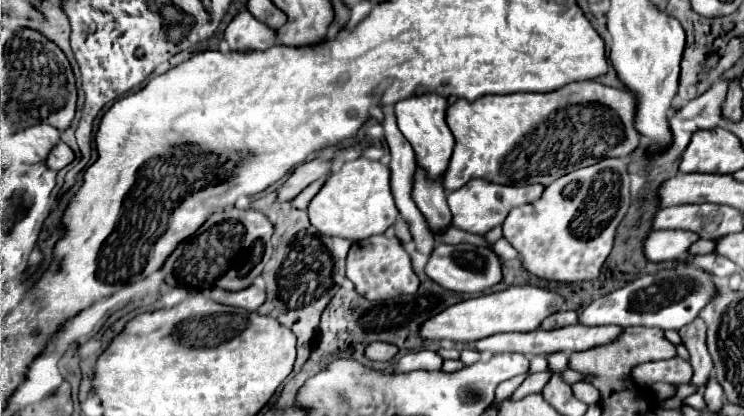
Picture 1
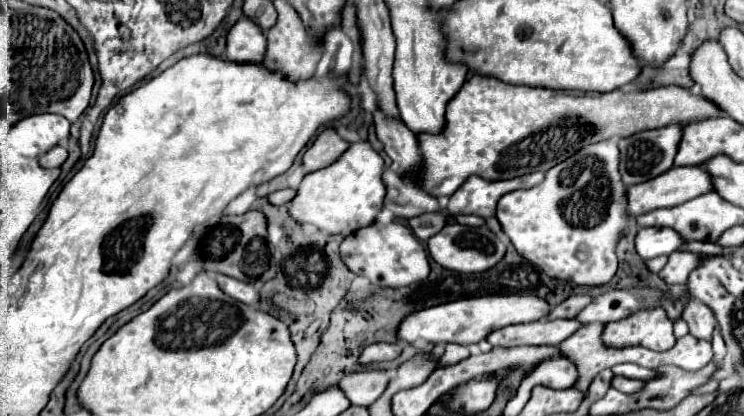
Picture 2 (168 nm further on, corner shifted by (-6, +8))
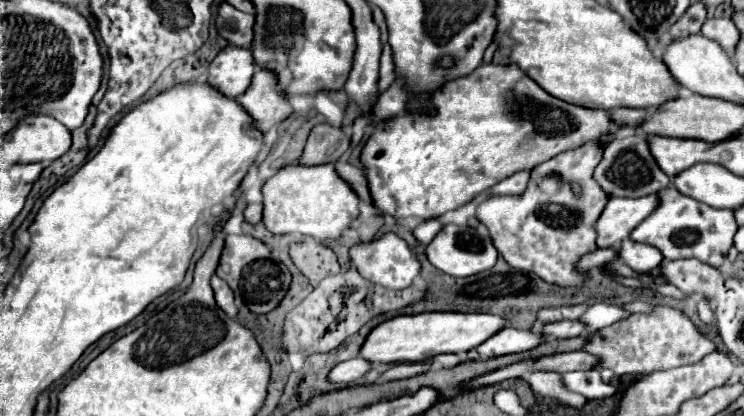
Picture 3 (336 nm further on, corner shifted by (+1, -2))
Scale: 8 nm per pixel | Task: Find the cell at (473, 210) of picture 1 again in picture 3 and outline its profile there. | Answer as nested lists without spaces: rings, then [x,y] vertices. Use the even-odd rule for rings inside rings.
[[[516,172],[516,176],[510,176],[508,180],[502,180],[500,184],[496,184],[496,188],[490,188],[486,192],[486,196],[492,194],[522,194],[526,190],[530,172]]]

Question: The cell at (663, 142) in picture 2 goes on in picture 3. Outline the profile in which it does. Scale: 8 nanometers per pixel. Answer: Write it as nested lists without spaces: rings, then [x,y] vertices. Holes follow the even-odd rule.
[[[632,134],[626,138],[614,138],[608,146],[604,146],[602,162],[596,166],[596,182],[608,196],[630,196],[640,198],[648,194],[656,194],[670,184],[670,178],[660,170],[656,160],[648,150],[648,142],[644,134]]]

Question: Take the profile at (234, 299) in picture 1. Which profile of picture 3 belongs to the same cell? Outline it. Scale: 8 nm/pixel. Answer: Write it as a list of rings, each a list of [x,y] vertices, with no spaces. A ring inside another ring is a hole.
[[[212,276],[212,290],[214,290],[214,296],[216,296],[216,304],[224,310],[224,314],[236,318],[238,308],[234,304],[234,292],[232,292],[232,288],[222,278]]]

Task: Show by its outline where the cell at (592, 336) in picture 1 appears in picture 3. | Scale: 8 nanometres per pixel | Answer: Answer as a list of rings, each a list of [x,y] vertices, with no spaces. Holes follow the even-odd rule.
[[[506,326],[494,336],[490,336],[486,342],[482,342],[476,350],[482,358],[494,358],[494,356],[504,356],[504,354],[526,352],[526,350],[536,348],[542,342],[544,342],[544,336],[538,332]]]

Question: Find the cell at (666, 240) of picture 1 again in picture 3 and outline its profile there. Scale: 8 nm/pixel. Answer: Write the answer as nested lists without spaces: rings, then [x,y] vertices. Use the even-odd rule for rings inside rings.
[[[626,238],[620,248],[618,248],[618,258],[624,260],[626,266],[630,266],[634,272],[638,274],[644,274],[644,272],[650,272],[654,268],[660,266],[662,262],[662,254],[654,248],[654,246],[648,246],[648,244],[638,244],[638,242],[632,242],[630,238]]]

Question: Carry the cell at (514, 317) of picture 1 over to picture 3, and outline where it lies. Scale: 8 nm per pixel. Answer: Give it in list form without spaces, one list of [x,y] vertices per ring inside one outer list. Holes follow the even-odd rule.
[[[428,312],[428,314],[410,314],[394,316],[378,324],[364,340],[360,348],[360,358],[372,364],[394,364],[394,362],[424,362],[436,354],[446,352],[468,352],[488,340],[492,332],[504,328],[506,322],[494,314],[462,314],[462,312]]]

